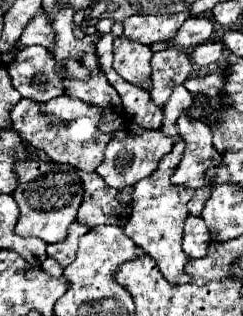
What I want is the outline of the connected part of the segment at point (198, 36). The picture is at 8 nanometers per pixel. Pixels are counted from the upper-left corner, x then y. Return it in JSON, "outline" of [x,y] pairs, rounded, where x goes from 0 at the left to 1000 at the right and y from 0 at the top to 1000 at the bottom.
{"outline":[[[802,51],[802,57],[778,57],[745,89],[737,89],[737,108],[720,127],[704,127],[695,139],[630,139],[621,158],[646,165],[646,158],[671,158],[704,139],[745,139],[745,146],[802,146],[802,139],[827,139],[827,133],[852,133],[868,120],[877,101],[860,101],[860,57],[852,51]]]}

